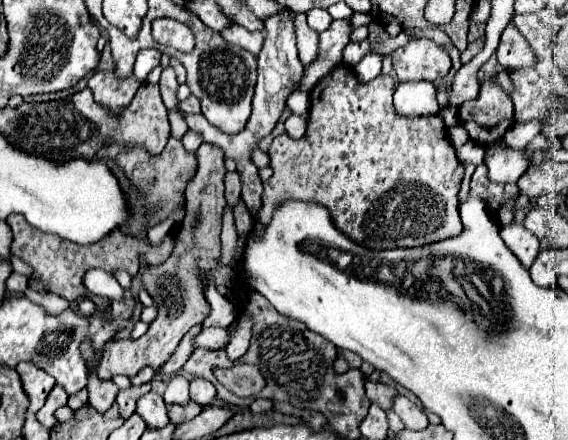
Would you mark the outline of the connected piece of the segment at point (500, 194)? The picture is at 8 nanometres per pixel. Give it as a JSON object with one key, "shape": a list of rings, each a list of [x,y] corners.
{"shape":[[[486,165],[476,167],[472,175],[472,183],[470,183],[470,193],[488,203],[488,209],[492,211],[492,215],[496,215],[496,221],[500,225],[508,225],[514,221],[514,205],[518,199],[518,187],[514,183],[512,185],[492,183],[486,175]]]}

